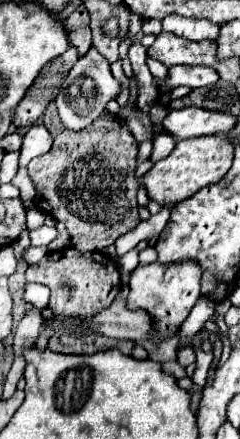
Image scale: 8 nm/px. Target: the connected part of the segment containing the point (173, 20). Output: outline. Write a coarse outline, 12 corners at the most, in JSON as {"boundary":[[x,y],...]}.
{"boundary":[[167,16],[163,30],[191,40],[219,36],[219,24],[185,16]]}

